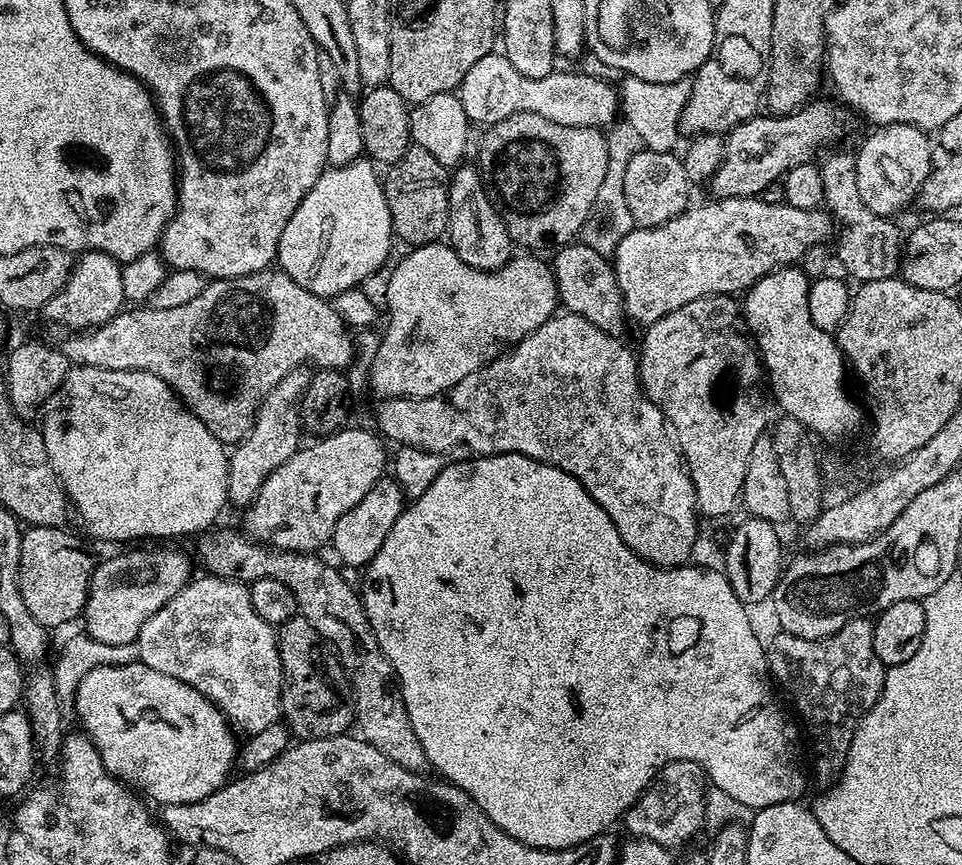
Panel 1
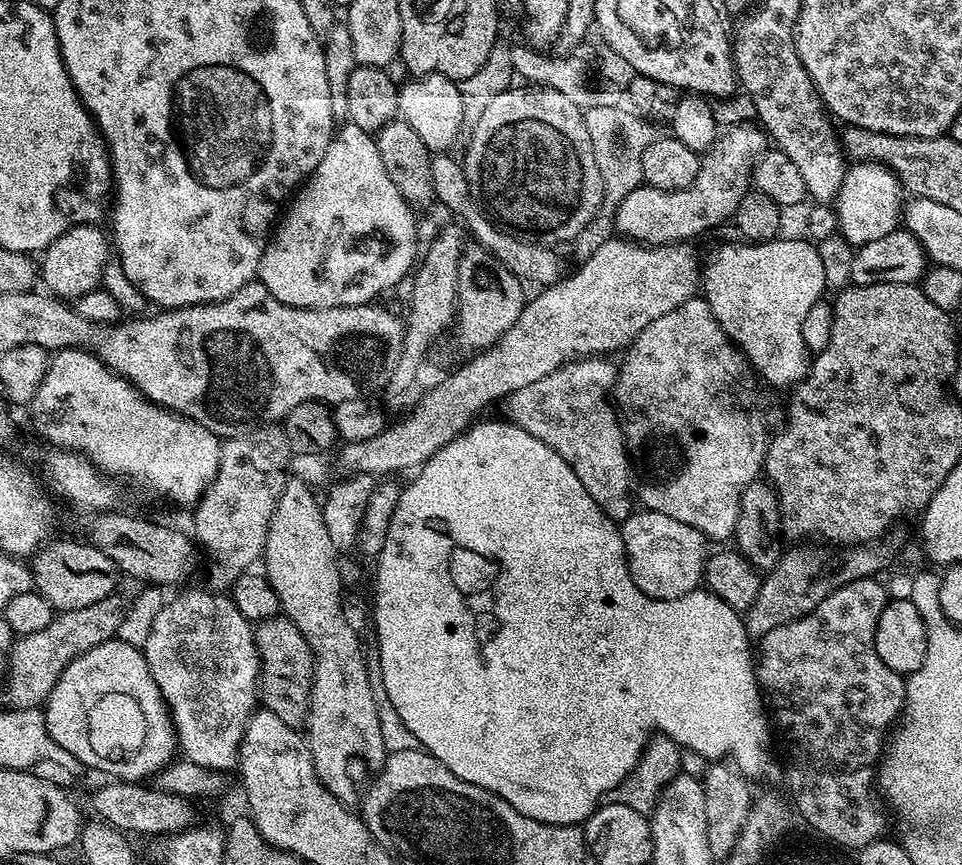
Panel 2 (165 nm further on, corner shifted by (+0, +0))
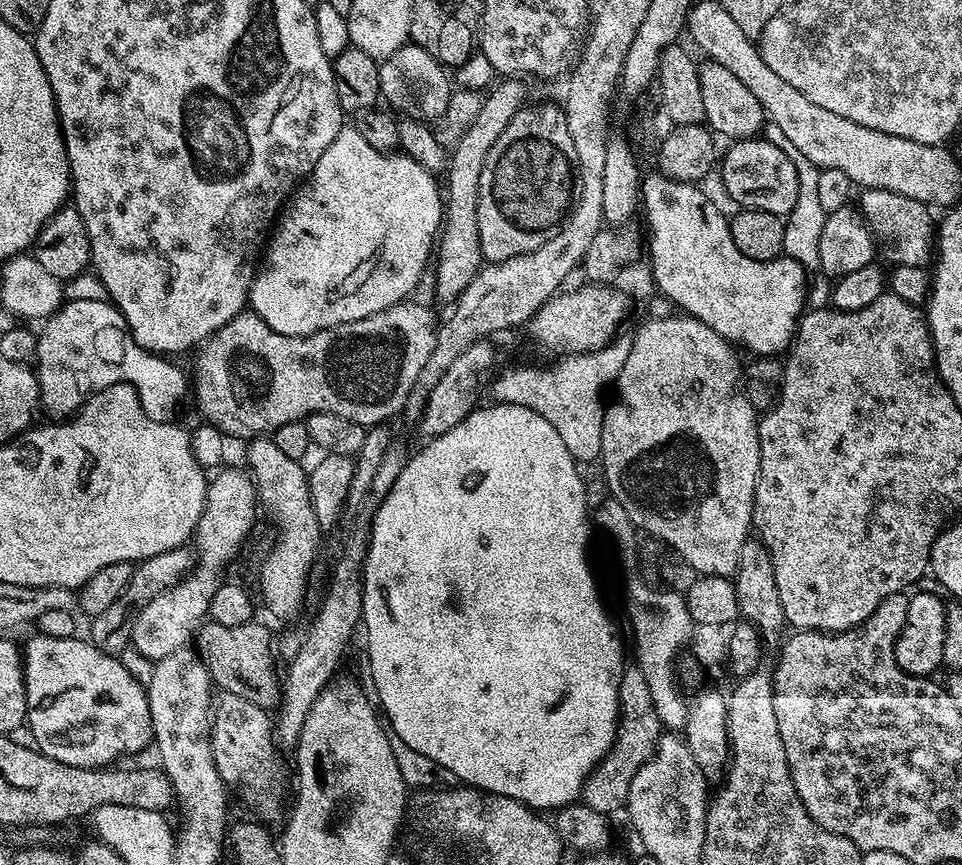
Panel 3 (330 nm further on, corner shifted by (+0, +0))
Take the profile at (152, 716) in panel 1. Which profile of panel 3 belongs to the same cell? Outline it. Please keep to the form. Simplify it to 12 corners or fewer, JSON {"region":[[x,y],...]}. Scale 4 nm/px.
{"region":[[76,636],[23,645],[44,756],[113,763],[152,740],[145,685]]}

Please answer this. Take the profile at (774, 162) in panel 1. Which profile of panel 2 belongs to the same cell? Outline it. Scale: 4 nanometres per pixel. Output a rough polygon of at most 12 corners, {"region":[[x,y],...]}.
{"region":[[733,124],[673,192],[641,186],[614,213],[621,237],[695,241],[736,215],[770,140]]}

